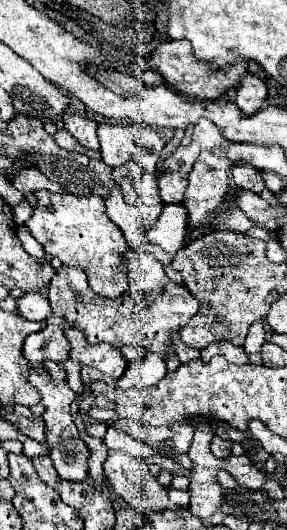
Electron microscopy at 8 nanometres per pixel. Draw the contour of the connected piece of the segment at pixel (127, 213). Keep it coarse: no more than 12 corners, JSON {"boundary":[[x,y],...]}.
{"boundary":[[119,184],[105,198],[107,216],[123,230],[131,250],[139,250],[139,216],[123,200]]}

